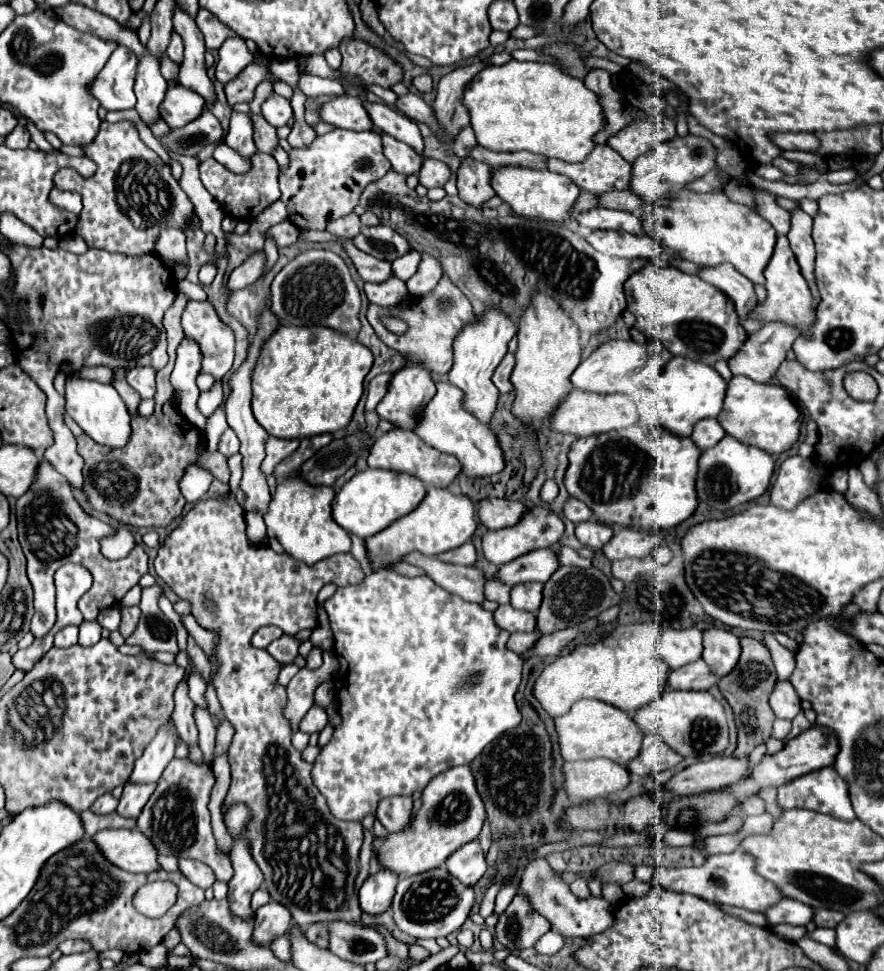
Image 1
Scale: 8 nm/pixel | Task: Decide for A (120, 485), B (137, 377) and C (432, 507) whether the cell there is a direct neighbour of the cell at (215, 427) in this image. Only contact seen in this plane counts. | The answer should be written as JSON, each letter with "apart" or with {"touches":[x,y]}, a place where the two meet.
{"A":{"touches":[209,451]},"B":"apart","C":"apart"}

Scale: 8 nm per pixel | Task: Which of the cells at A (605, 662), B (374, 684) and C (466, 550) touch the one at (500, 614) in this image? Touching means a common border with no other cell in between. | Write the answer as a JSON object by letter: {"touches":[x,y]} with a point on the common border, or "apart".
{"A":"apart","B":{"touches":[499,627]},"C":"apart"}

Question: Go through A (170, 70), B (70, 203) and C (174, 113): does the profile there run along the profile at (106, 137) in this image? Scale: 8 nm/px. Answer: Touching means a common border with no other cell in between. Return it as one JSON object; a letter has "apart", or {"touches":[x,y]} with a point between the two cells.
{"A":"apart","B":{"touches":[75,192]},"C":"apart"}

